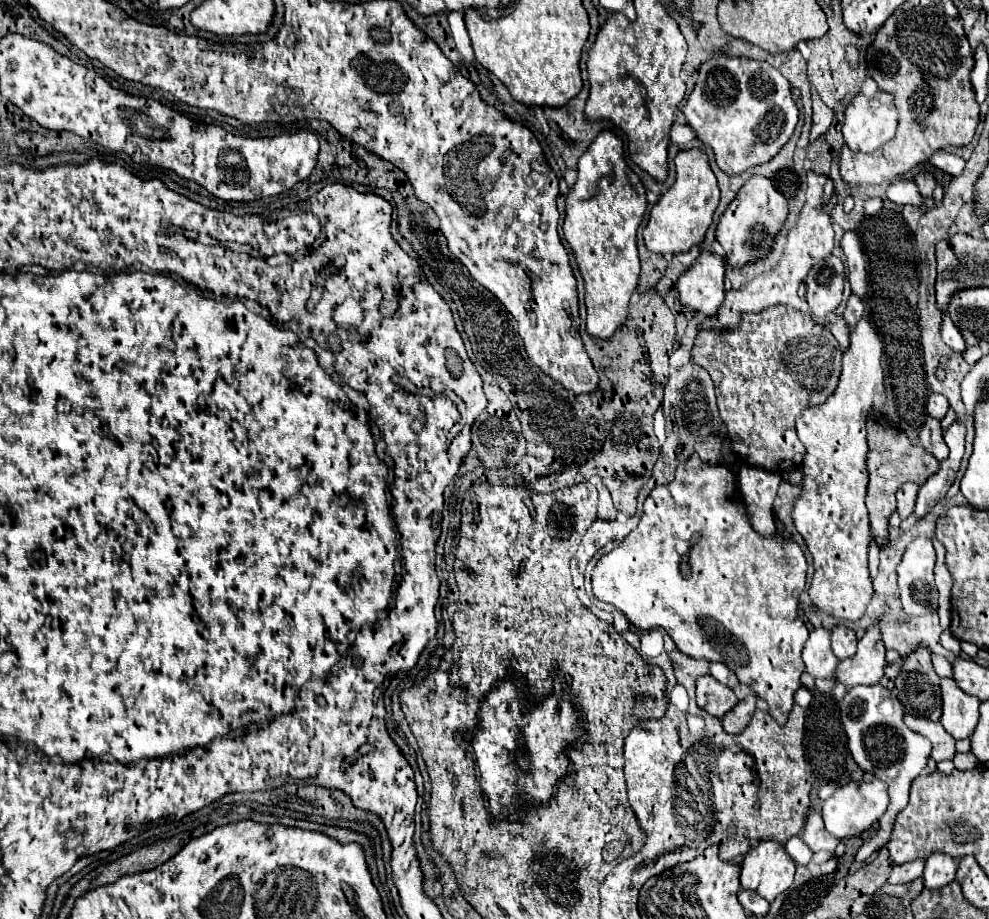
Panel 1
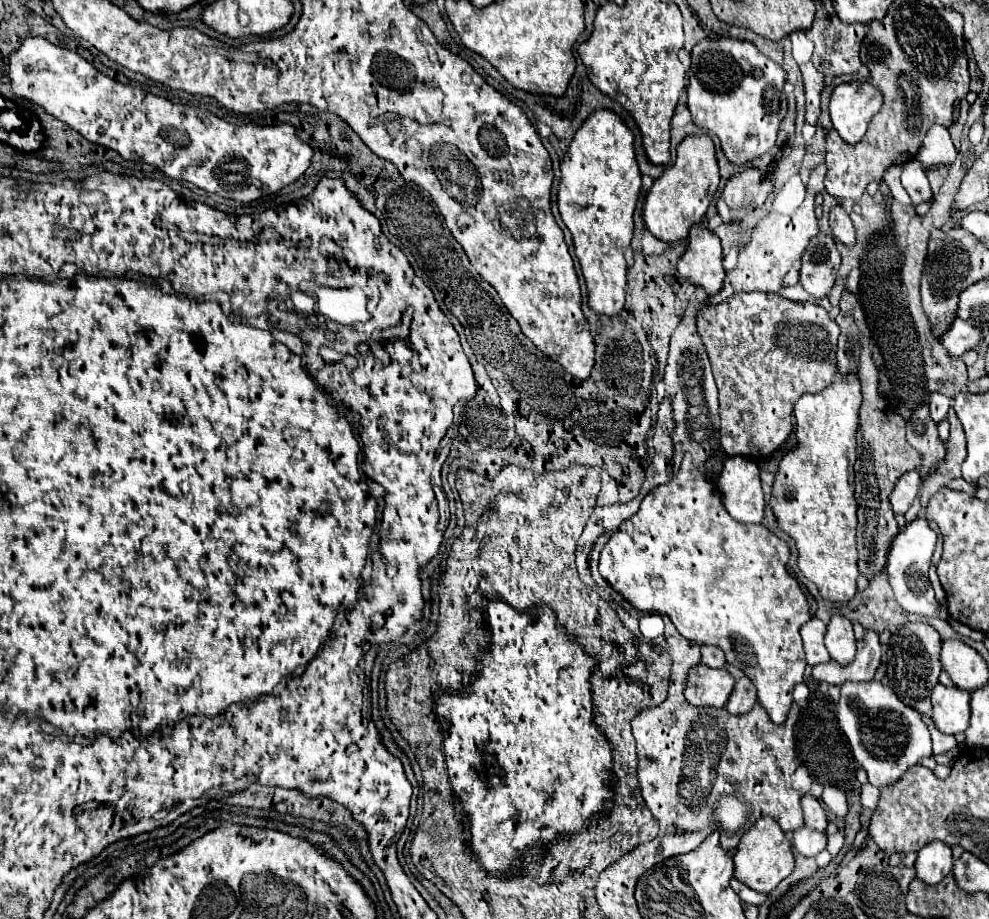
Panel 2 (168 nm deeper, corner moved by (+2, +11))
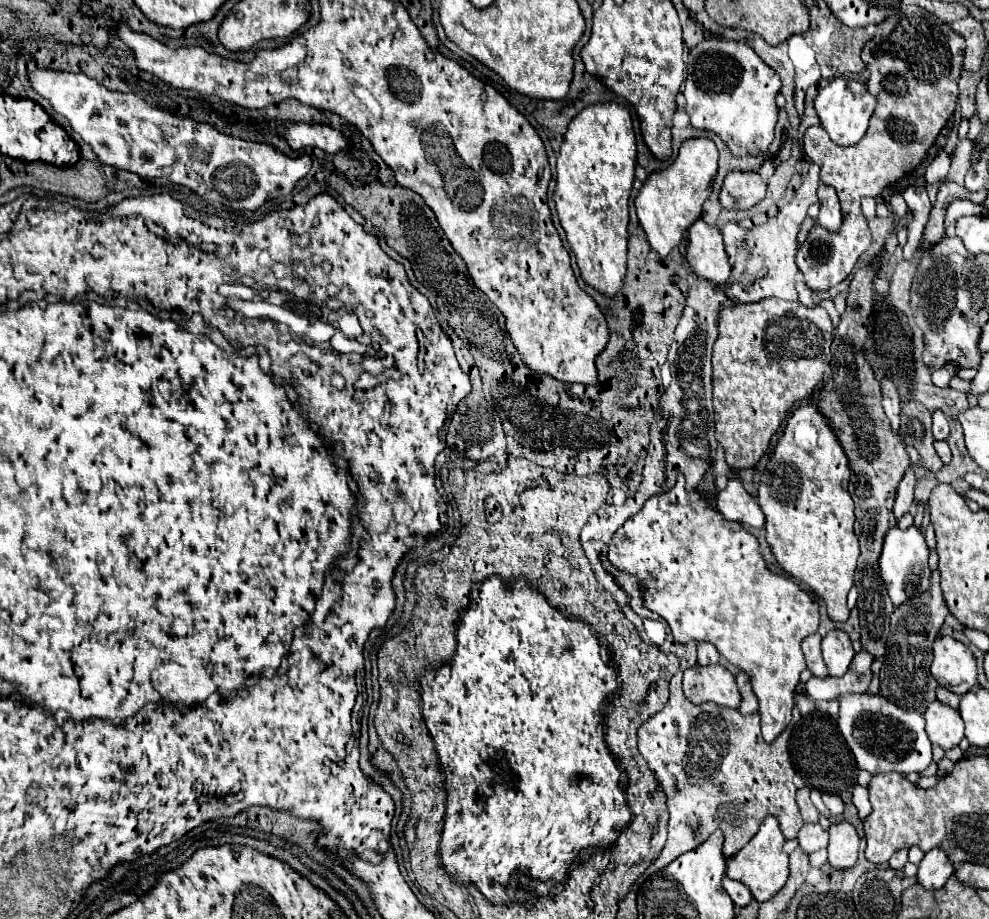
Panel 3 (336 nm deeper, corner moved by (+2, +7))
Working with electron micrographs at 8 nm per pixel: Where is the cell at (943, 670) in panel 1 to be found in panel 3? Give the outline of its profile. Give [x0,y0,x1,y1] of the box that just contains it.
[936,686,960,708]

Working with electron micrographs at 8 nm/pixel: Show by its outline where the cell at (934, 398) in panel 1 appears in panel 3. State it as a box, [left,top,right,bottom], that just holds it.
[932,410,950,440]

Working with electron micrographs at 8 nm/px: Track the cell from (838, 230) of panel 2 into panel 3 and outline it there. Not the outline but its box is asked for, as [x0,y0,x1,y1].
[818,184,844,232]

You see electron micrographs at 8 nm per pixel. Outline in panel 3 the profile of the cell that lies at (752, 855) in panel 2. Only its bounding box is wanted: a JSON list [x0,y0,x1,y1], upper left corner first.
[726,816,788,902]

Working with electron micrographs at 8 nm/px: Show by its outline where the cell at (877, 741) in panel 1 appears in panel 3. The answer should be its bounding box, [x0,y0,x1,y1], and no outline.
[836,694,932,776]

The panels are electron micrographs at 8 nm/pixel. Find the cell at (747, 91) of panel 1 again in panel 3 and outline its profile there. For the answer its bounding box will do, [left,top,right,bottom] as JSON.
[686,38,778,158]

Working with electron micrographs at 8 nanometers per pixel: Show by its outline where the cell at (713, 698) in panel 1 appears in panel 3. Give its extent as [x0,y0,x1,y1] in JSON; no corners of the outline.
[684,664,740,708]

